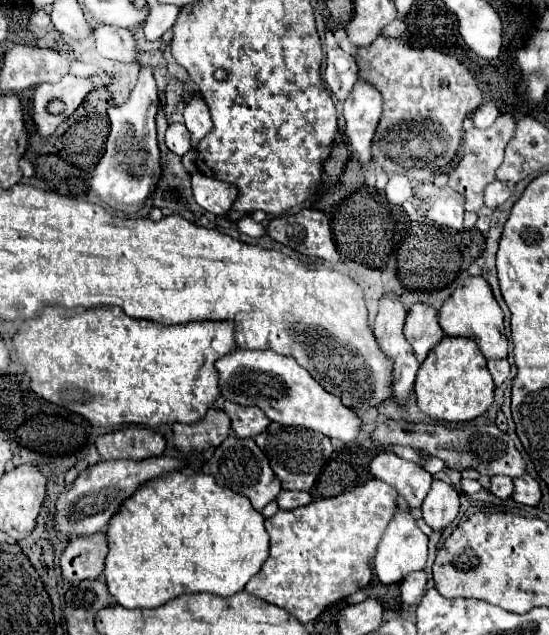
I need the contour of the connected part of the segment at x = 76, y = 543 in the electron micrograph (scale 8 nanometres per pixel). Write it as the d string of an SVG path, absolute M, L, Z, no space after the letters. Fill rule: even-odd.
M105 532L73 538L61 554L61 570L65 580L81 582L87 578L97 578L103 572L107 552L109 546L105 542Z

